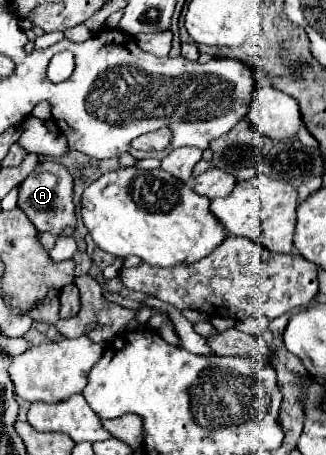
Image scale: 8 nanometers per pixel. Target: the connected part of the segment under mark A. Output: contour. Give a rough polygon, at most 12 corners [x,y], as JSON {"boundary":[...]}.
{"boundary":[[41,163],[19,185],[37,231],[77,225],[71,173]]}

